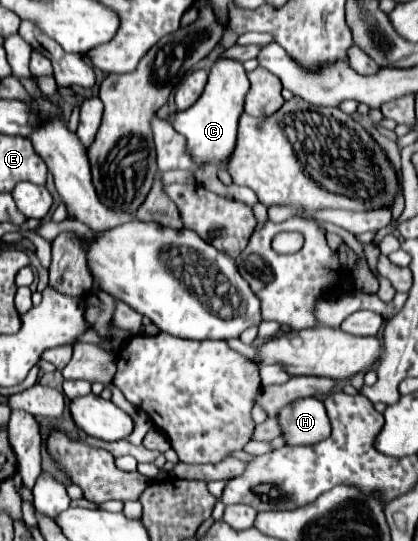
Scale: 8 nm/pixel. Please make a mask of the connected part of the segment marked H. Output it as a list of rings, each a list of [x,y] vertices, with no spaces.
[[[302,398],[286,406],[278,420],[282,422],[288,444],[316,444],[330,436],[330,420],[318,398]]]

